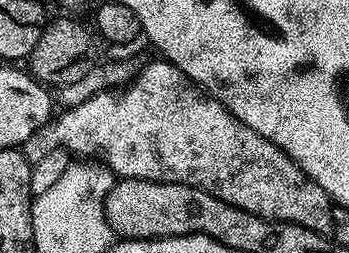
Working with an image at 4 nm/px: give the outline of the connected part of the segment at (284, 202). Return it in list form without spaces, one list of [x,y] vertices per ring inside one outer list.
[[[158,61],[159,63],[151,63],[148,67],[138,68],[137,74],[129,83],[119,90],[104,90],[90,96],[81,104],[75,107],[67,107],[60,110],[59,115],[56,114],[46,127],[42,127],[33,137],[29,137],[29,141],[25,141],[22,145],[23,156],[27,158],[30,164],[41,161],[41,157],[45,157],[45,153],[50,151],[58,151],[60,149],[70,153],[75,157],[89,157],[85,155],[100,155],[102,162],[108,171],[119,179],[144,179],[145,181],[157,181],[158,183],[180,183],[181,185],[189,185],[201,189],[205,193],[209,193],[213,197],[217,197],[221,201],[225,201],[229,205],[233,205],[237,209],[245,209],[245,213],[253,213],[262,219],[272,219],[278,223],[292,223],[293,225],[301,225],[305,229],[313,229],[318,235],[331,235],[331,208],[333,200],[323,192],[321,185],[317,185],[317,181],[313,181],[307,176],[303,170],[283,152],[277,145],[273,145],[273,141],[269,141],[265,137],[261,137],[261,133],[257,133],[253,129],[249,129],[249,125],[245,125],[235,116],[223,103],[212,99],[202,87],[191,82],[186,75],[183,75],[177,68],[166,61]]]

